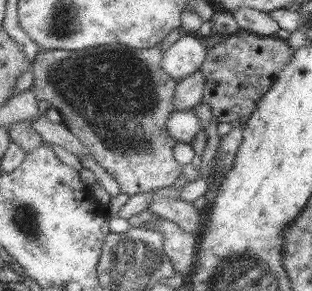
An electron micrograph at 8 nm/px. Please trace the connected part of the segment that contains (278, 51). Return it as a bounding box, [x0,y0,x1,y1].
[199,29,292,125]

